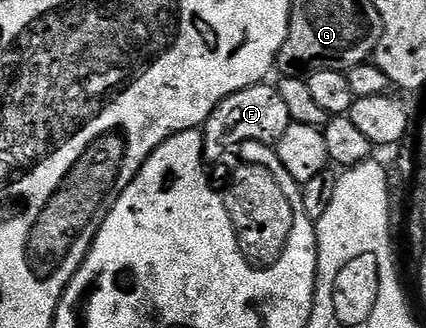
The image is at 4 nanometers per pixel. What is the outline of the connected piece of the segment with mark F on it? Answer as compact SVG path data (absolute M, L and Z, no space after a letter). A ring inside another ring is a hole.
M262 81L242 88L223 98L218 104L218 108L214 108L212 115L204 121L202 133L205 163L212 164L212 162L218 161L227 150L232 150L235 146L242 145L243 142L274 144L278 140L282 140L286 128L290 128L292 122L286 103L282 100L282 96L278 96L275 85Z

